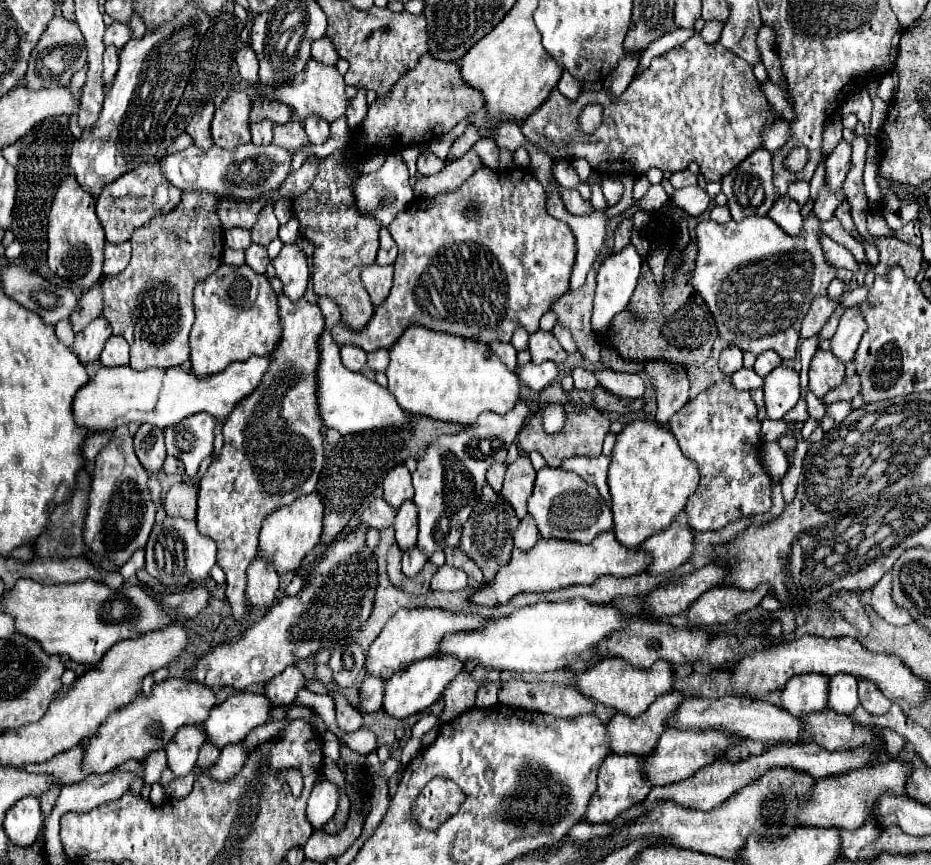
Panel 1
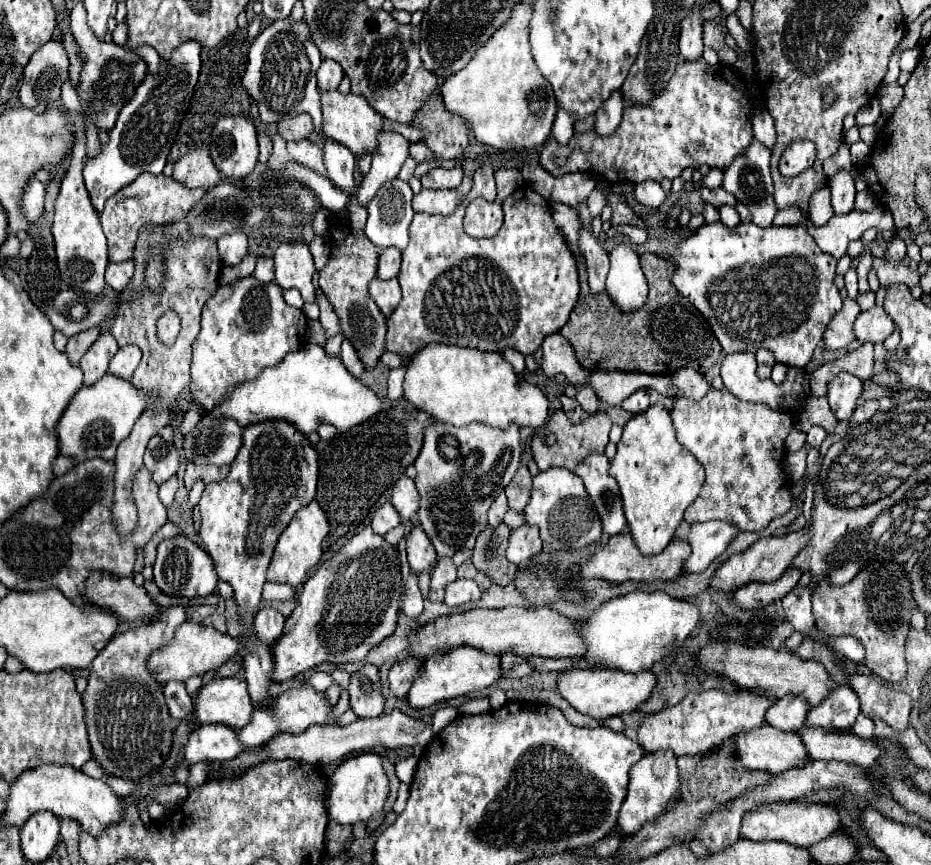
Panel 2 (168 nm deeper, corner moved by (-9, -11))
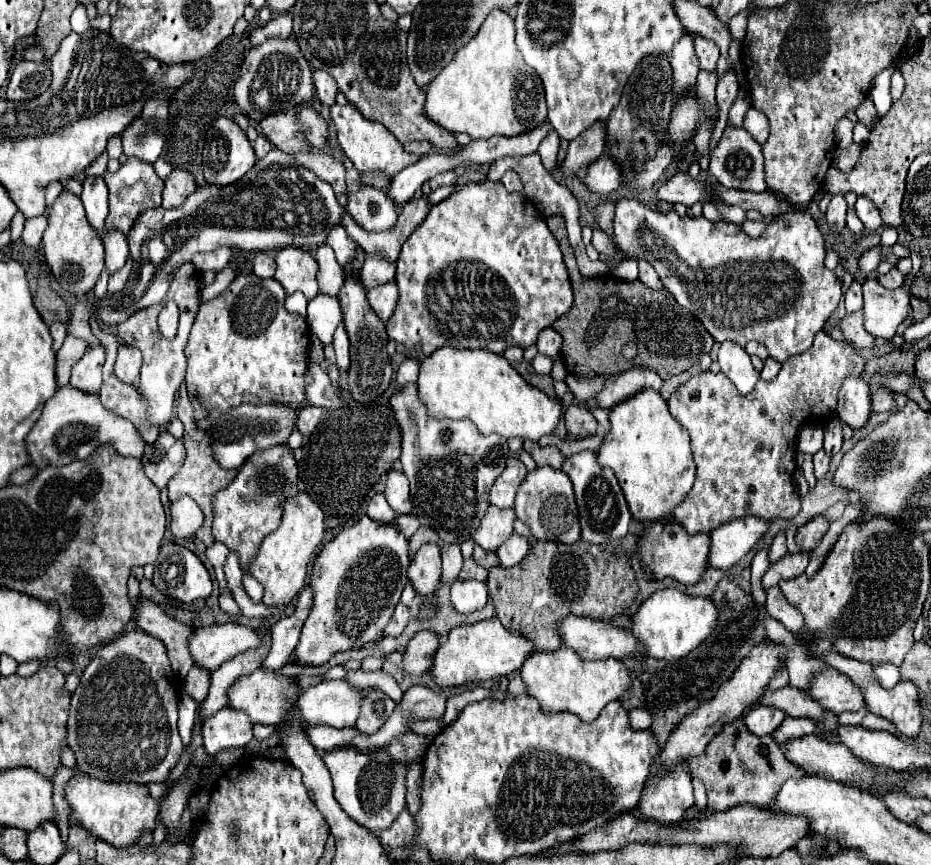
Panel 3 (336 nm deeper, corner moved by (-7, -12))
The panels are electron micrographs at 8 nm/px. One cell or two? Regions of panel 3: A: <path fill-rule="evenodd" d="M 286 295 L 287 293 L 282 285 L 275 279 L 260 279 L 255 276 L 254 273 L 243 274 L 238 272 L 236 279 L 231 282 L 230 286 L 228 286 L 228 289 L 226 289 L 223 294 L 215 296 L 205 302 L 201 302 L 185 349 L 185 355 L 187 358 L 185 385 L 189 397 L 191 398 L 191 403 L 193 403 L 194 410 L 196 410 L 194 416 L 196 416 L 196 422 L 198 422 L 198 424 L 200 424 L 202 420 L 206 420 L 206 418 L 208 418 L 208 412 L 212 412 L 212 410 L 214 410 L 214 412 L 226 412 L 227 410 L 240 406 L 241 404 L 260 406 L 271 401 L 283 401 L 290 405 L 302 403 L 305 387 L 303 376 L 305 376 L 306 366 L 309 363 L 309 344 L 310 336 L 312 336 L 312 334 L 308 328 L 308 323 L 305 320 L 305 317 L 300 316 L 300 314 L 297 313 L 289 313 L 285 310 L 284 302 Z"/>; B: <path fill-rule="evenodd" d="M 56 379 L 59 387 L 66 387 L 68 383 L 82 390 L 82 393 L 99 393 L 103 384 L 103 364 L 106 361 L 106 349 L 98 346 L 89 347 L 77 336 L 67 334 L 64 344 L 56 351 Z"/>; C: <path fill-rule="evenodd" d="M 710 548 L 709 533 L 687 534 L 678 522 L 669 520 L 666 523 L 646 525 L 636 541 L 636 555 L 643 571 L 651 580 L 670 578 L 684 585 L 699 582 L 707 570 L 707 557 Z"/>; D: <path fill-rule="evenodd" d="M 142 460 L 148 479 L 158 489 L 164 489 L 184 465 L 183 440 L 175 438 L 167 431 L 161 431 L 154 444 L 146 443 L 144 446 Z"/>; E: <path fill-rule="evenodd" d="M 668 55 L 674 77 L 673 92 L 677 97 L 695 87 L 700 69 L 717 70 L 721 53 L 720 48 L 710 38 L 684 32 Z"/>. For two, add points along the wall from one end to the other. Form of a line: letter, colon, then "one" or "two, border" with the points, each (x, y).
A: one
B: two, border (89, 347), (71, 367), (69, 382)
C: one
D: one
E: two, border (695, 36), (693, 44), (701, 68)

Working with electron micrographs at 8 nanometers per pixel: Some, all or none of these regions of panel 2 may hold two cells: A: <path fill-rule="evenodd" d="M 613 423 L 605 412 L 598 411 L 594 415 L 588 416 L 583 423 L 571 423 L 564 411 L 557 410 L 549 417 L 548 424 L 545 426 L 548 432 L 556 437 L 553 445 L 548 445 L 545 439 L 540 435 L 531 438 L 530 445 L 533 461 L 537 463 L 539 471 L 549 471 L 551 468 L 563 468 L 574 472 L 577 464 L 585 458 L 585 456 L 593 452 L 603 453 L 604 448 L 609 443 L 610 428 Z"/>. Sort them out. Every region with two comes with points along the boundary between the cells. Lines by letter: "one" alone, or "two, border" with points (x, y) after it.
A: one

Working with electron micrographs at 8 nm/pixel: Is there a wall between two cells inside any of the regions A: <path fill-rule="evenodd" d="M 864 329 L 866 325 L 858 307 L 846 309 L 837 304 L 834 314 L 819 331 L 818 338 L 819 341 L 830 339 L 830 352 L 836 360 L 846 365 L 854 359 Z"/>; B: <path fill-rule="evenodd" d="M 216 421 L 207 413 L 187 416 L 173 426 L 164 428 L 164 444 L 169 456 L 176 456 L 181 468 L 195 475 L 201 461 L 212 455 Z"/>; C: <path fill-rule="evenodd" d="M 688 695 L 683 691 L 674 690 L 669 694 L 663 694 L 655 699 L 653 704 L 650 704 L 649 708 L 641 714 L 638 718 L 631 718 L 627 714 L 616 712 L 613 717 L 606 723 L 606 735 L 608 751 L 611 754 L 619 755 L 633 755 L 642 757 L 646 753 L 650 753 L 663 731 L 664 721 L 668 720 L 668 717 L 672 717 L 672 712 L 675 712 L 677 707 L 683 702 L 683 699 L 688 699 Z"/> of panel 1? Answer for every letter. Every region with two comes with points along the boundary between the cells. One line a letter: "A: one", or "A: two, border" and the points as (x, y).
A: two, border (845, 308), (838, 318), (836, 328), (830, 338)
B: one
C: one

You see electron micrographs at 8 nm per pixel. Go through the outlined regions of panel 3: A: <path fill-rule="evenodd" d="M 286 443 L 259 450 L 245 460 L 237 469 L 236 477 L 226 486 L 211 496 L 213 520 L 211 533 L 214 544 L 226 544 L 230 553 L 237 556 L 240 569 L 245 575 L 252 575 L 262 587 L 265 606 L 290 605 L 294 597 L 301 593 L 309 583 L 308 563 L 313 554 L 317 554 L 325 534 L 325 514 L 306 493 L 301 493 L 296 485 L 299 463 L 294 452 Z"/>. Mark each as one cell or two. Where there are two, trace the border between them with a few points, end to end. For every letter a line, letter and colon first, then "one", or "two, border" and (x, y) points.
A: two, border (300, 493), (291, 496), (282, 505), (281, 522), (259, 545), (249, 565), (250, 573)

